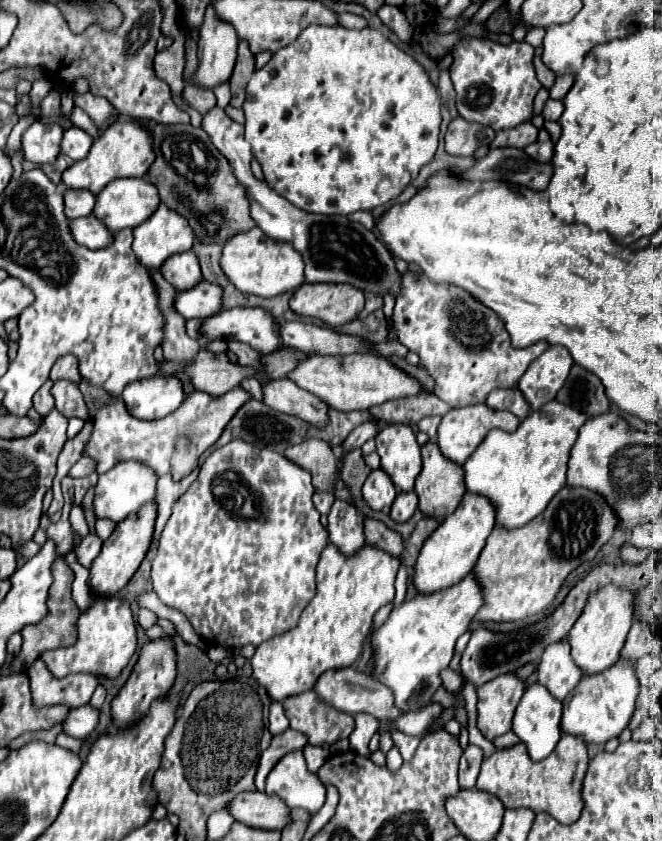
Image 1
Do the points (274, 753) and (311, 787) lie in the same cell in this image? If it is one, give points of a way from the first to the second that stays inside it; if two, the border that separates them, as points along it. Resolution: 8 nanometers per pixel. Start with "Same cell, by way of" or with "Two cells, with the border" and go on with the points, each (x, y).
Two cells, with the border (264, 791), (267, 776), (277, 765), (277, 762), (283, 756), (289, 754), (289, 752), (302, 750)

